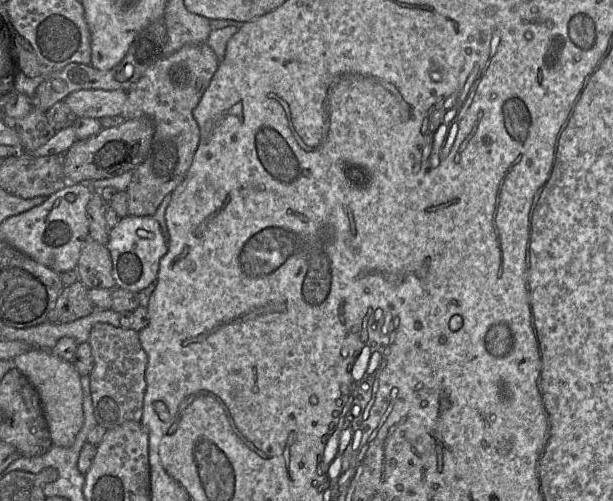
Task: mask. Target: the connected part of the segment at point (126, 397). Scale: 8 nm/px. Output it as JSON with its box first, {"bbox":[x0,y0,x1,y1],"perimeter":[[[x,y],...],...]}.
{"bbox":[88,323,147,430],"perimeter":[[[97,323],[91,329],[88,343],[94,360],[94,366],[89,377],[97,425],[109,430],[126,421],[140,422],[146,390],[147,354],[140,343],[139,333],[108,323]]]}

